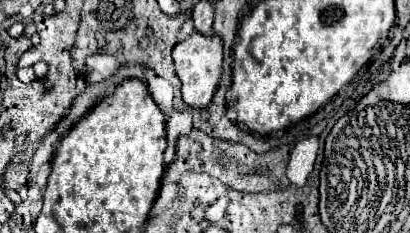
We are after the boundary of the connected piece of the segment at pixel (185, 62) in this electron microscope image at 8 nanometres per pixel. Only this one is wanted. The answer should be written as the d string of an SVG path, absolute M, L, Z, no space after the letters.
M192 32L184 42L176 44L172 50L176 76L182 82L182 100L194 108L206 108L218 88L222 76L222 40L218 36L202 36Z

